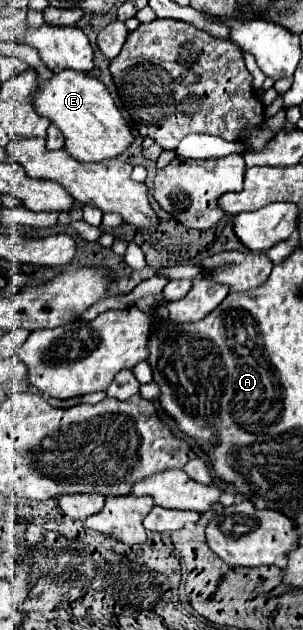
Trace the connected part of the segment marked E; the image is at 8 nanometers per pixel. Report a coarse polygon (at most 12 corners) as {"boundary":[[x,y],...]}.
{"boundary":[[63,69],[39,79],[33,105],[87,163],[133,141],[107,87]]}

